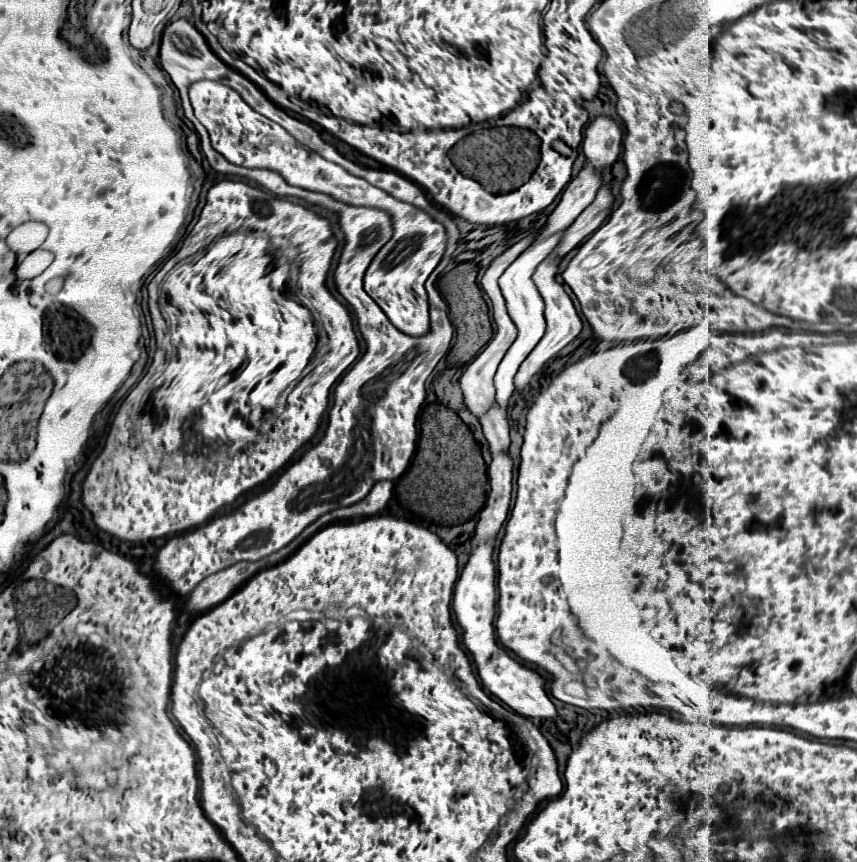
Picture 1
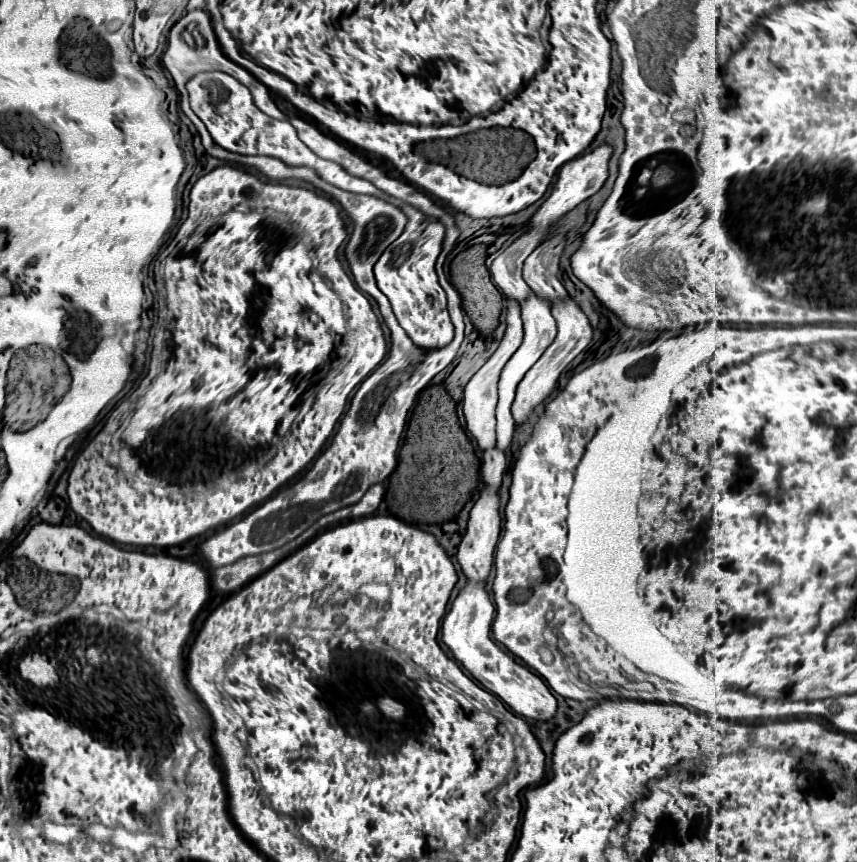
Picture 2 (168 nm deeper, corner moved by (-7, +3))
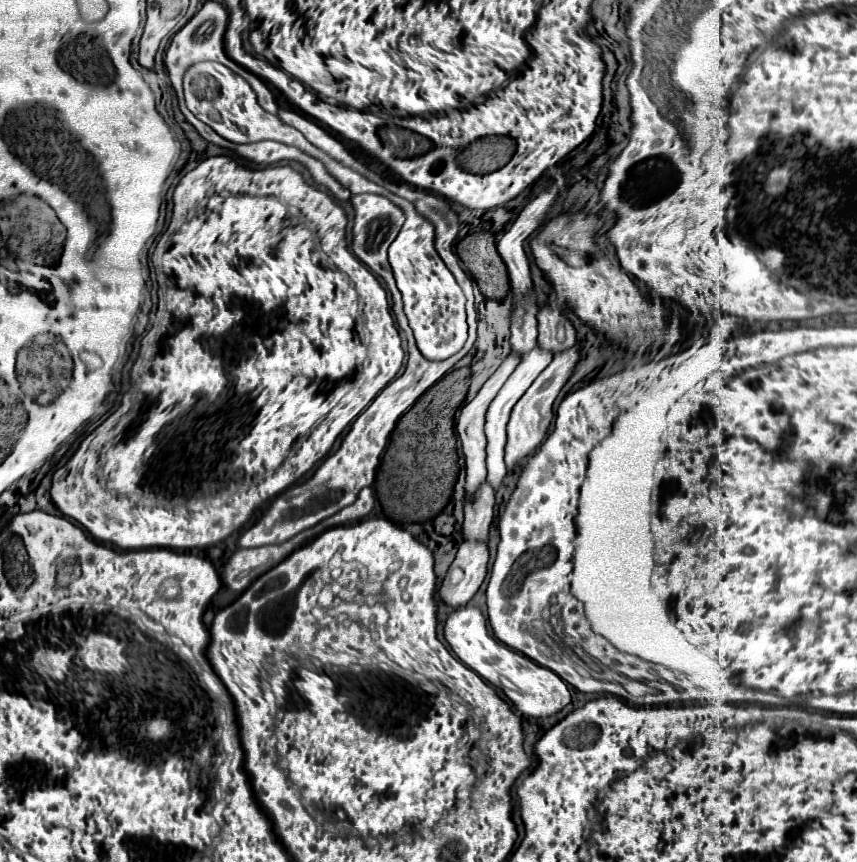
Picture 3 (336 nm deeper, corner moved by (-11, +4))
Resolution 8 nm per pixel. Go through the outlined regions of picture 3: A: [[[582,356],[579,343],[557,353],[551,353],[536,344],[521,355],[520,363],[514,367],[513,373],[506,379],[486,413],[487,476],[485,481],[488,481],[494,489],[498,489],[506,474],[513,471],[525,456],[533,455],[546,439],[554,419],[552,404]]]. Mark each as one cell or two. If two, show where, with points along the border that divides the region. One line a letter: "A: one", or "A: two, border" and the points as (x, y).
A: two, border (553, 353), (549, 362), (511, 409), (506, 424), (504, 446), (507, 472)

